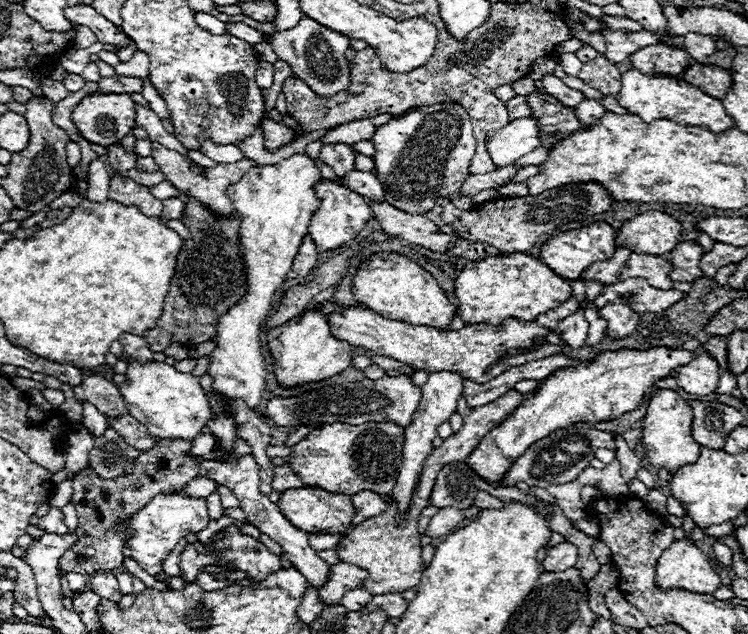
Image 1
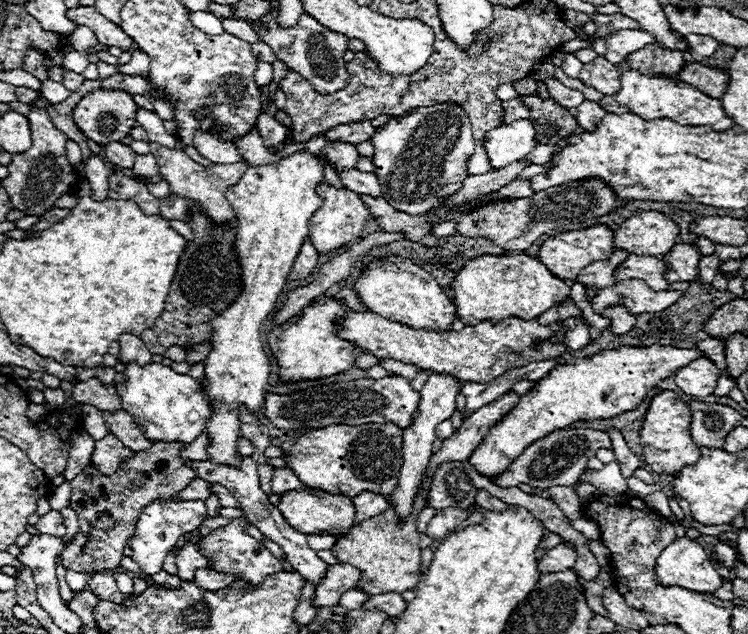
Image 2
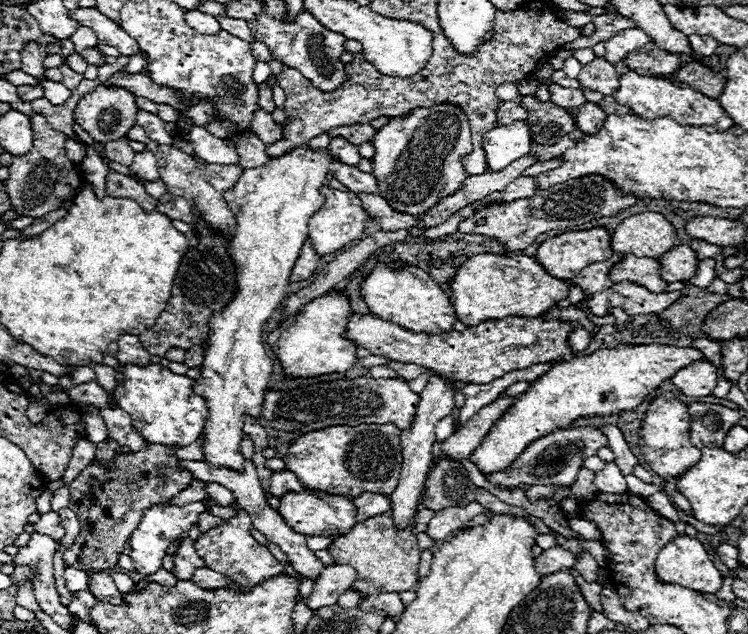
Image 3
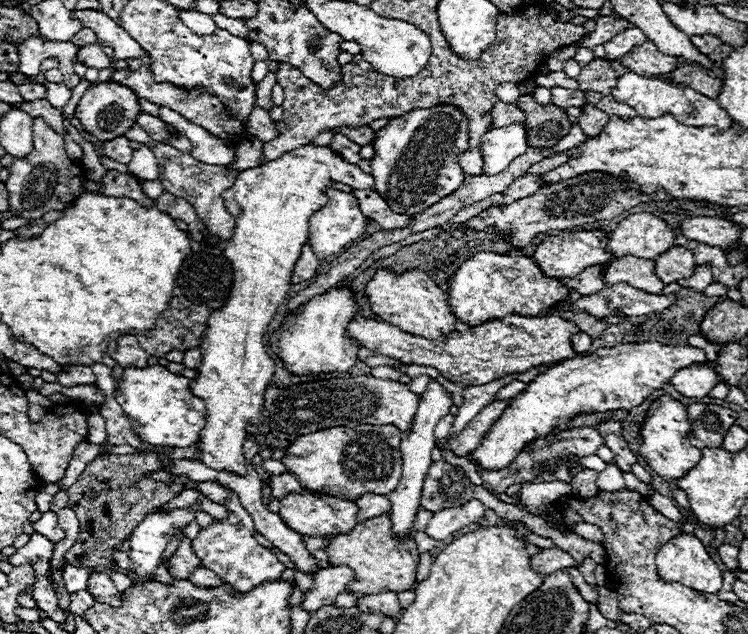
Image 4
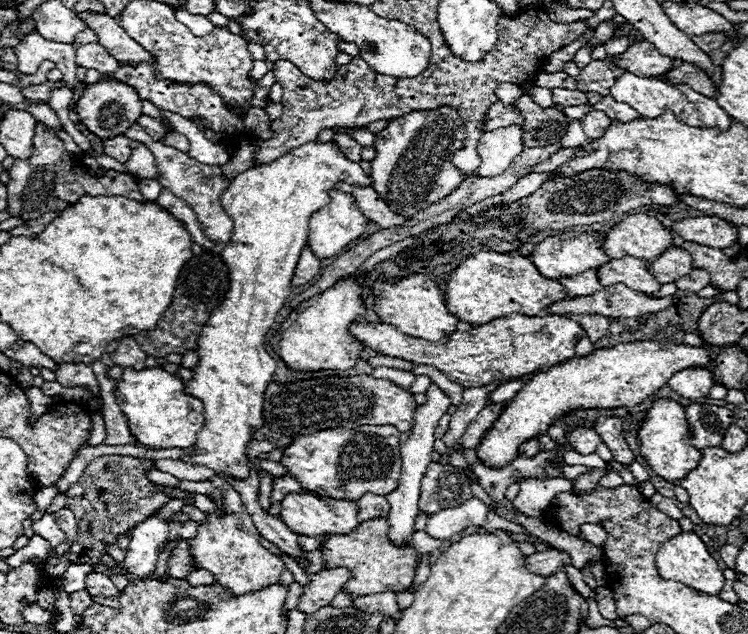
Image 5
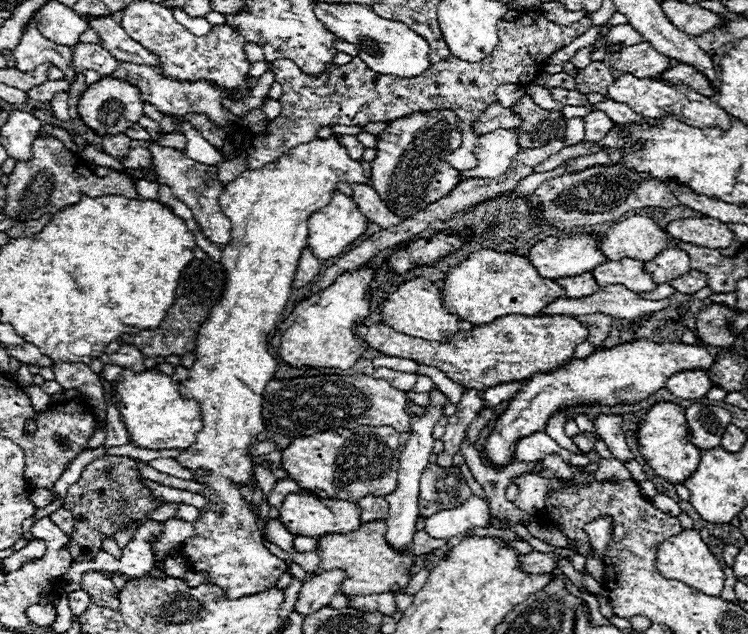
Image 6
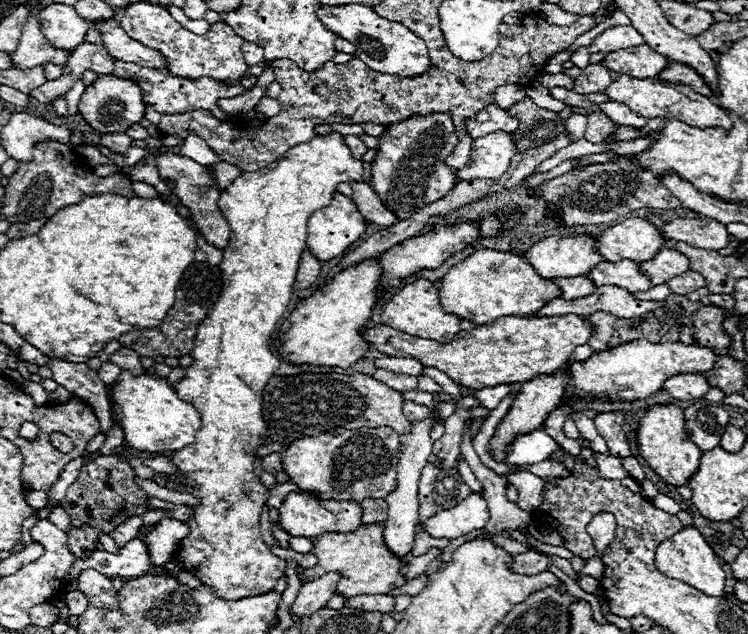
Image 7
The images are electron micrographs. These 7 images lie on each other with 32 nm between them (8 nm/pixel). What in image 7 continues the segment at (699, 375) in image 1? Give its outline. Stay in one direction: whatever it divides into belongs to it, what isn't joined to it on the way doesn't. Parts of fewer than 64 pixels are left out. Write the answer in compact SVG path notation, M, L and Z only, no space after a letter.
M676 374L666 380L662 390L676 400L694 400L702 398L710 390L710 384L706 382L706 376L700 374Z

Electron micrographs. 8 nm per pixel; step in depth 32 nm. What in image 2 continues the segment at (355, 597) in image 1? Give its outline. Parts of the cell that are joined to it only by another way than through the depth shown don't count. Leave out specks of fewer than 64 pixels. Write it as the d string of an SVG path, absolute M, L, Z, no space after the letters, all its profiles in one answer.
M348 590L346 594L342 594L342 598L340 598L338 604L344 606L344 608L354 610L354 608L360 608L362 602L366 602L366 598L368 598L368 594L364 594L360 590Z

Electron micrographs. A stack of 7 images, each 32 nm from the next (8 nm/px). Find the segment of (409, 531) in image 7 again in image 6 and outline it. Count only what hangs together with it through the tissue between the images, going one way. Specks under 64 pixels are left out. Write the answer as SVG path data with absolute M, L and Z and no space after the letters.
M432 390L430 392L432 404L426 408L426 416L422 418L412 418L412 426L414 430L410 430L410 434L400 434L400 466L398 466L398 488L386 496L386 502L390 504L388 510L388 518L386 518L386 542L398 550L398 552L406 552L412 546L412 538L416 532L416 522L418 522L418 492L420 492L420 476L422 470L428 466L430 462L430 454L432 454L432 446L434 446L434 438L432 438L432 428L436 426L436 422L442 418L442 406L448 404L448 398L440 392L440 390Z

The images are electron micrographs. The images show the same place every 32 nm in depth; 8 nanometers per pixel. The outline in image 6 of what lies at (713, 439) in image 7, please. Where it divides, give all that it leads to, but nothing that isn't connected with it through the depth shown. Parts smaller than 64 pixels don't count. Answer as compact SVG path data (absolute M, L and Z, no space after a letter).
M692 404L684 410L686 426L690 434L690 442L700 450L710 450L720 444L726 426L730 424L732 416L728 410L712 404Z

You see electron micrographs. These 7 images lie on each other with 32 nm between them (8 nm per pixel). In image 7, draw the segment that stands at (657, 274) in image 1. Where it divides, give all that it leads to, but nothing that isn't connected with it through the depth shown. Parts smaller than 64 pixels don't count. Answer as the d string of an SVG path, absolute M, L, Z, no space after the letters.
M622 260L618 264L612 262L600 262L586 274L592 284L598 286L618 286L628 292L638 292L638 290L648 290L652 284L638 272L638 264L632 260Z

